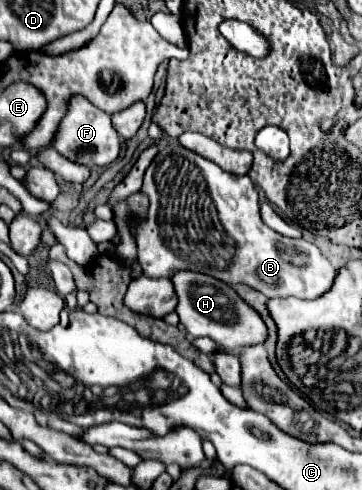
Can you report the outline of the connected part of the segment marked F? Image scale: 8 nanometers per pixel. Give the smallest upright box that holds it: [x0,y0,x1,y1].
[51,94,121,166]

